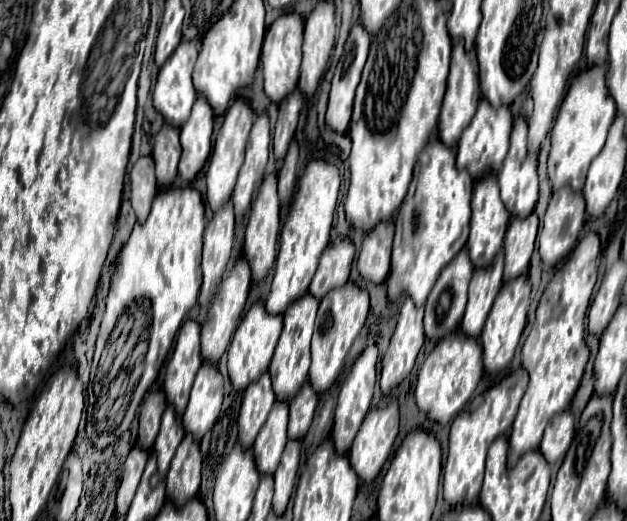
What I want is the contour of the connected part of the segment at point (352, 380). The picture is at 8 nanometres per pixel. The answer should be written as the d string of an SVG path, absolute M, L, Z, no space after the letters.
M368 345L360 357L354 361L348 377L344 379L340 393L338 393L338 403L336 403L336 413L334 413L334 429L332 429L332 441L338 453L346 453L360 429L360 423L364 415L370 409L372 395L374 395L374 383L376 383L376 361L378 361L378 349L376 345Z

